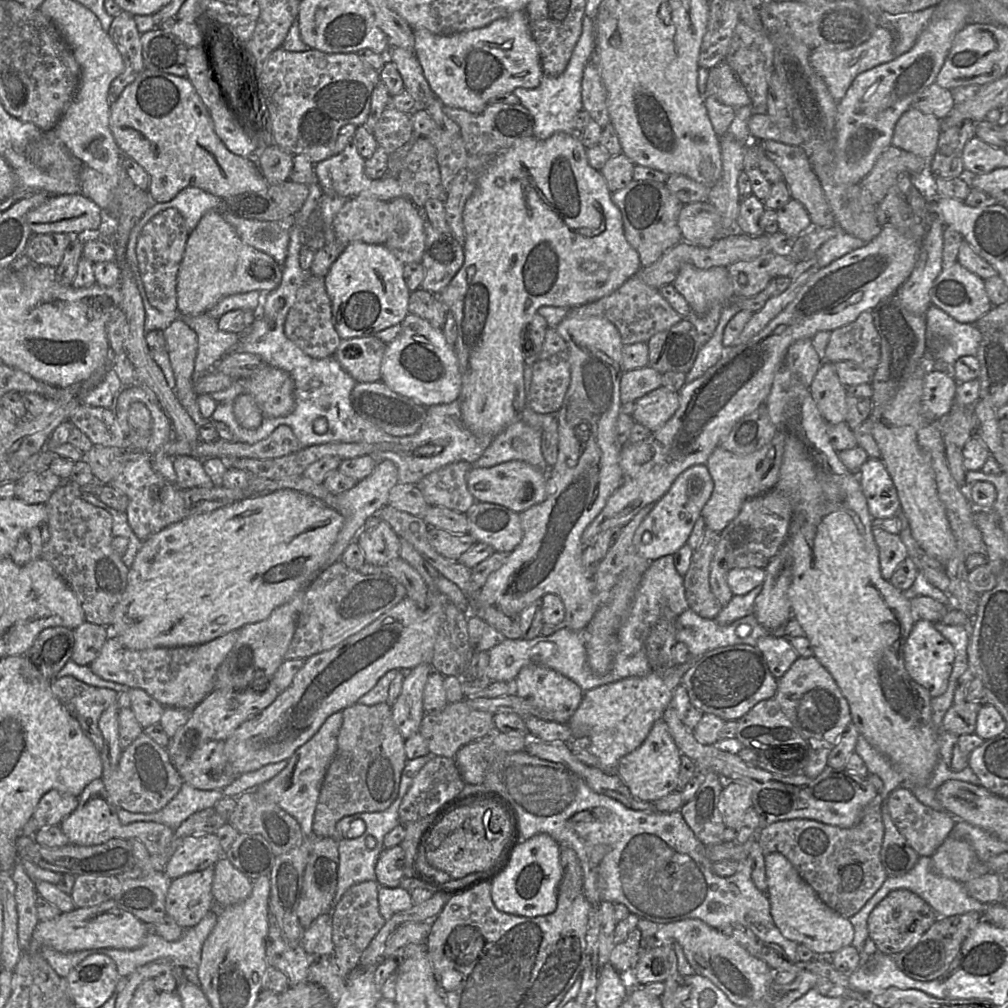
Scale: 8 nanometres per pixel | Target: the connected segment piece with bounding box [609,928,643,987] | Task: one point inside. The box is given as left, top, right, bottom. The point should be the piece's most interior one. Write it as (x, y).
(623, 957)

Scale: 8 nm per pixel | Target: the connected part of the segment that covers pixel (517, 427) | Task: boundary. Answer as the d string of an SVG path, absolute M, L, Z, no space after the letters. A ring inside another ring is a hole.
M522 420L510 425L487 447L471 468L489 468L511 460L525 461L545 474L550 467L541 452L543 429L525 424Z

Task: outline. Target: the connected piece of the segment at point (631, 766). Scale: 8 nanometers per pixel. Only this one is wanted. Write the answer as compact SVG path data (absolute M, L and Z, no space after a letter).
M660 719L652 726L643 743L619 760L615 772L634 797L642 801L654 802L677 791L681 763L682 753L668 725Z

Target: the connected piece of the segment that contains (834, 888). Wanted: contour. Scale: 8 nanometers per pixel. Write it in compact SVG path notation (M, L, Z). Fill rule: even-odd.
M877 795L863 810L859 822L851 828L808 819L781 820L763 828L757 842L765 855L772 852L783 854L827 906L849 919L862 909L888 878L880 858L884 802Z

